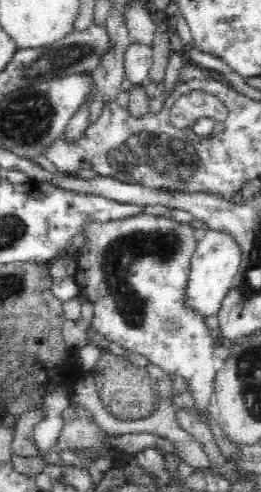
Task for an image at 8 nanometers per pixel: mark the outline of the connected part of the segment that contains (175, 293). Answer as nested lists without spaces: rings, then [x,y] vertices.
[[[143,213],[108,222],[96,222],[96,219],[86,215],[85,228],[81,232],[86,235],[86,241],[83,241],[83,247],[76,257],[75,281],[80,294],[94,308],[90,327],[126,351],[144,355],[149,363],[158,365],[165,373],[184,377],[188,383],[187,390],[194,397],[193,406],[198,409],[202,419],[208,409],[216,410],[213,389],[216,369],[212,361],[216,335],[208,331],[204,317],[188,304],[187,297],[191,257],[197,246],[190,223],[178,223],[164,216]]]

